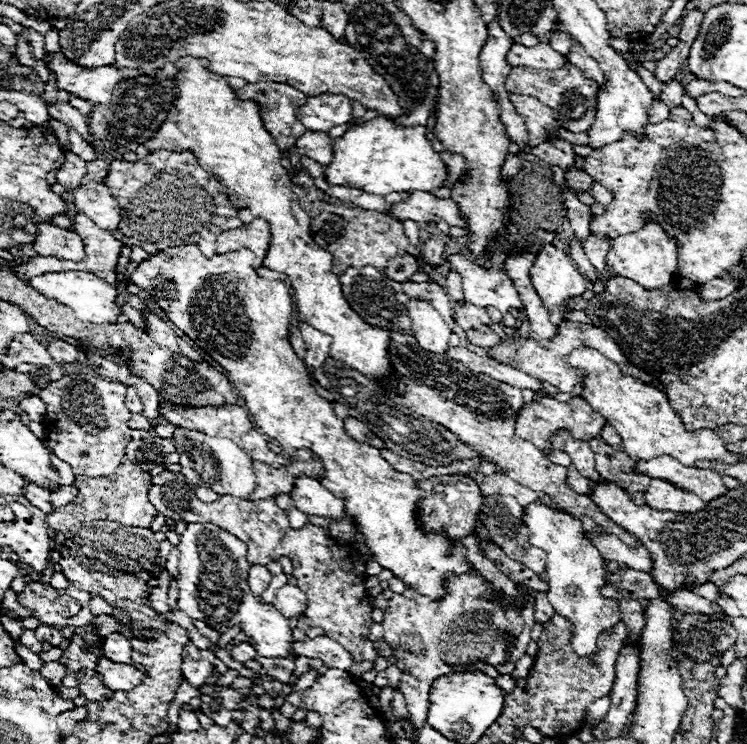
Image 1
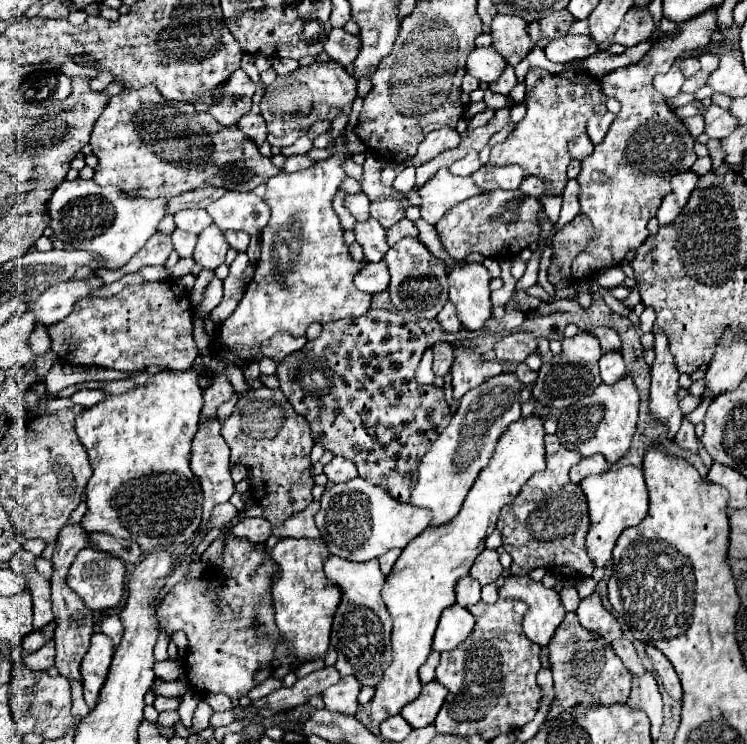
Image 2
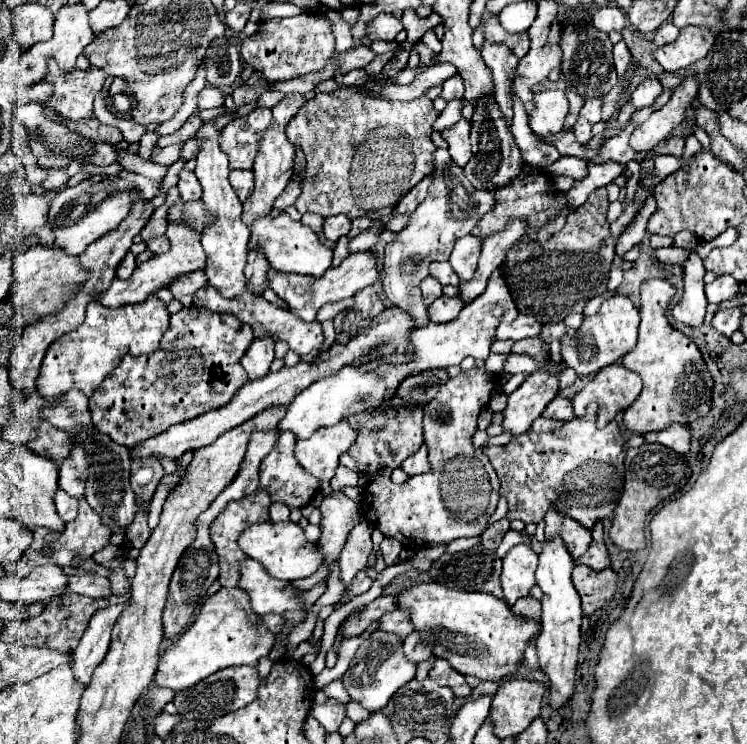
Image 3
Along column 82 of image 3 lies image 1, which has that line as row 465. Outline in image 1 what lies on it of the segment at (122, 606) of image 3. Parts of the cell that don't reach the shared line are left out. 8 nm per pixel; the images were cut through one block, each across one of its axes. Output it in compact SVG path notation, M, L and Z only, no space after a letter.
M658 456L652 460L638 460L634 470L640 474L646 474L650 478L668 480L670 484L700 496L700 500L704 500L706 504L712 502L714 498L722 496L724 492L728 492L728 488L724 486L718 472L688 468L668 456Z

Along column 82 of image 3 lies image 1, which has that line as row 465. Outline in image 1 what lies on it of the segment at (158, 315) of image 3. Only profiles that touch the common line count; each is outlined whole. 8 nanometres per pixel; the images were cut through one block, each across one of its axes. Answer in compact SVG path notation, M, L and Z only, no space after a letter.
M196 244L174 246L168 250L160 250L158 254L140 262L138 268L130 274L130 282L146 290L150 298L158 304L158 308L166 312L166 318L228 372L228 380L240 390L240 396L244 398L248 412L254 416L256 426L262 428L266 436L278 440L284 450L310 448L320 458L326 470L320 478L320 484L324 484L324 488L328 488L334 496L340 496L344 500L346 520L350 520L356 526L356 530L364 534L368 550L382 568L392 570L392 574L400 578L408 588L424 596L430 596L432 600L444 598L444 580L450 574L460 576L474 570L466 558L466 548L458 540L448 540L444 532L428 534L422 530L418 522L418 504L422 492L420 488L416 488L414 478L394 470L392 464L388 464L380 456L378 448L346 436L342 420L336 418L334 410L330 408L330 402L316 394L314 386L310 384L310 376L306 372L304 362L294 354L288 342L288 328L294 314L294 300L290 288L282 280L268 280L258 276L252 268L250 250L226 252L216 254L212 258L204 258Z

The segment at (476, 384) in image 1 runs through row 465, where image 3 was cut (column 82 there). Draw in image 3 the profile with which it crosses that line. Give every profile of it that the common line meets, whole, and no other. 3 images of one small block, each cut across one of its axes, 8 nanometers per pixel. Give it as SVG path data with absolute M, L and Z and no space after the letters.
M80 498L76 520L72 520L72 522L66 524L66 528L64 528L64 532L60 532L58 540L56 540L56 542L48 540L48 528L36 528L32 546L24 552L24 556L22 556L20 560L16 560L16 562L12 562L12 564L6 566L6 574L12 572L14 576L20 576L20 578L22 578L22 576L26 576L36 564L46 564L46 562L58 564L58 566L72 566L72 564L74 564L74 554L80 554L80 556L84 556L84 558L90 558L96 550L102 550L102 548L108 544L110 534L112 534L112 532L110 532L110 528L108 528L106 524L102 524L100 514L98 514L92 506L88 506L84 498Z

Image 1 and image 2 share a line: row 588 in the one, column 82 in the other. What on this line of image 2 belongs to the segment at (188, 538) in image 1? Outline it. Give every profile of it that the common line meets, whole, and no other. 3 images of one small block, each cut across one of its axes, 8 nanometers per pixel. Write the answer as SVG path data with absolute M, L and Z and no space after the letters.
M64 180L60 188L56 188L50 204L50 228L54 236L64 244L72 244L74 248L92 252L106 270L114 270L124 266L144 244L156 234L158 222L164 218L166 200L140 200L134 196L126 196L120 188L114 186L98 186L94 180Z

